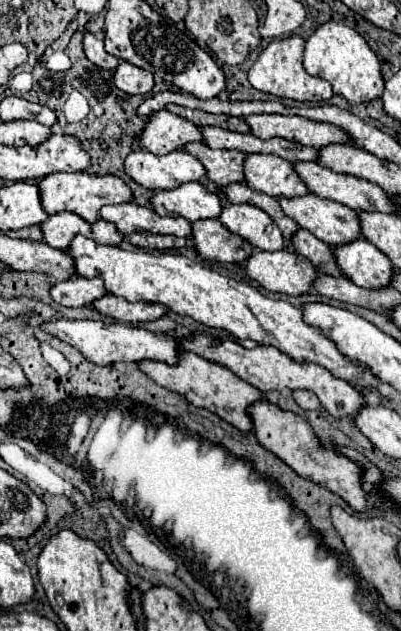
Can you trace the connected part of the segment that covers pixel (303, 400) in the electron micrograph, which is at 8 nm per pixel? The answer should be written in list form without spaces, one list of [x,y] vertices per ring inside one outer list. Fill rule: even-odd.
[[[293,391],[293,399],[295,403],[305,409],[305,411],[311,411],[311,409],[321,409],[321,403],[317,401],[317,395],[313,391]]]

